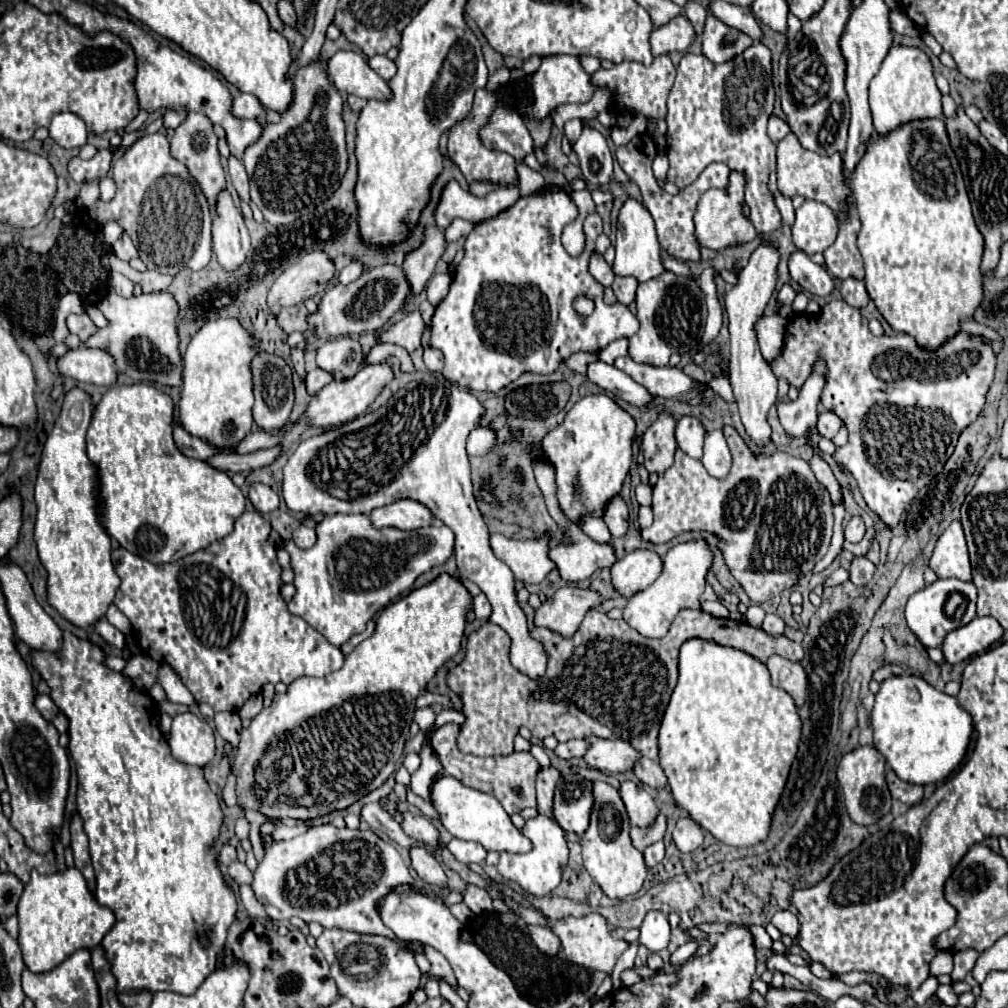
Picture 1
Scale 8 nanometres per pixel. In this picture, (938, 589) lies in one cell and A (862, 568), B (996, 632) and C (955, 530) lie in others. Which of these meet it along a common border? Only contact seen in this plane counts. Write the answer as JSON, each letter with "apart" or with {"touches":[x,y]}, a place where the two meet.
{"A":"apart","B":{"touches":[956,629]},"C":{"touches":[957,578]}}

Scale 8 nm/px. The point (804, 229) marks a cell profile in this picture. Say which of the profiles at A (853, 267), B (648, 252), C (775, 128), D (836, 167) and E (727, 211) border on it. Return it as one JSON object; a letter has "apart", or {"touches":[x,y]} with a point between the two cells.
{"A":{"touches":[835,239]},"B":"apart","C":"apart","D":{"touches":[822,203]},"E":"apart"}

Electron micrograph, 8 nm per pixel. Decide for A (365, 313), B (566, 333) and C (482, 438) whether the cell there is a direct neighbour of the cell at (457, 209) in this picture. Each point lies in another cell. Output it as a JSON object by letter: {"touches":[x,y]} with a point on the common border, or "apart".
{"A":"apart","B":{"touches":[491,217]},"C":"apart"}

